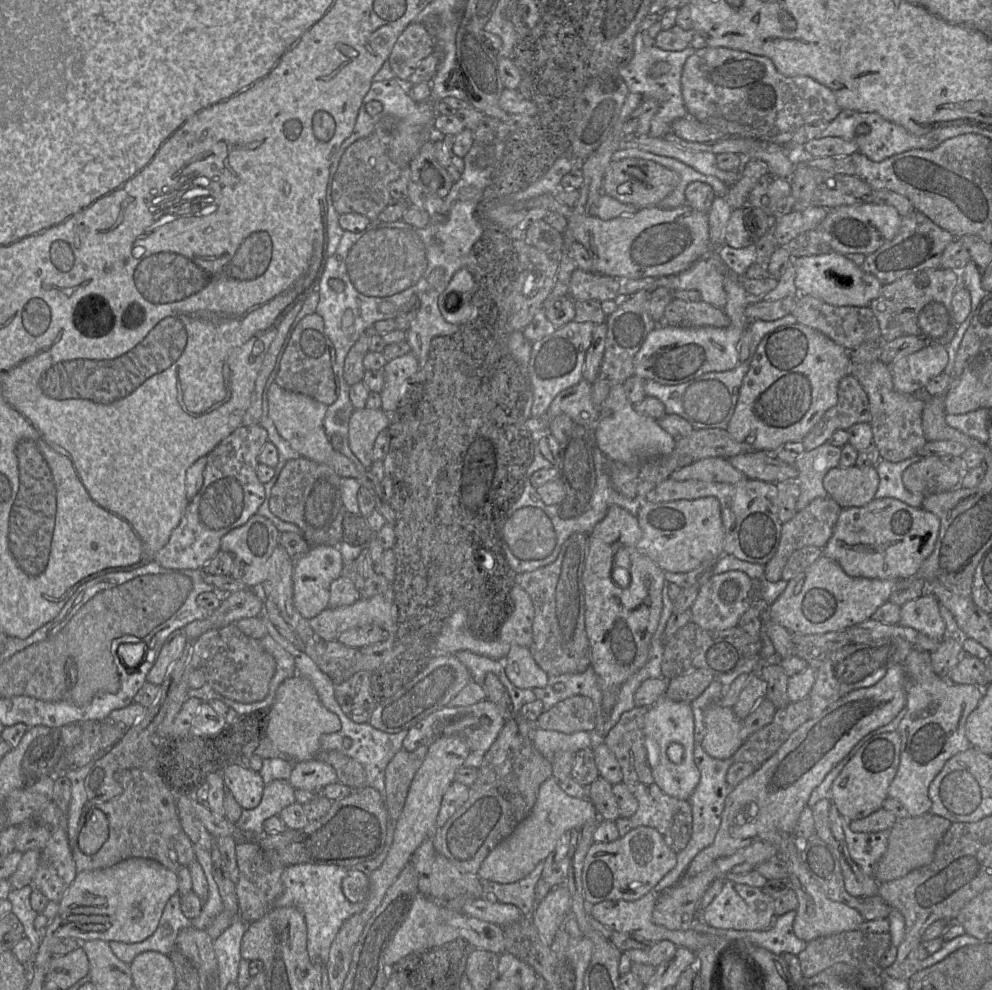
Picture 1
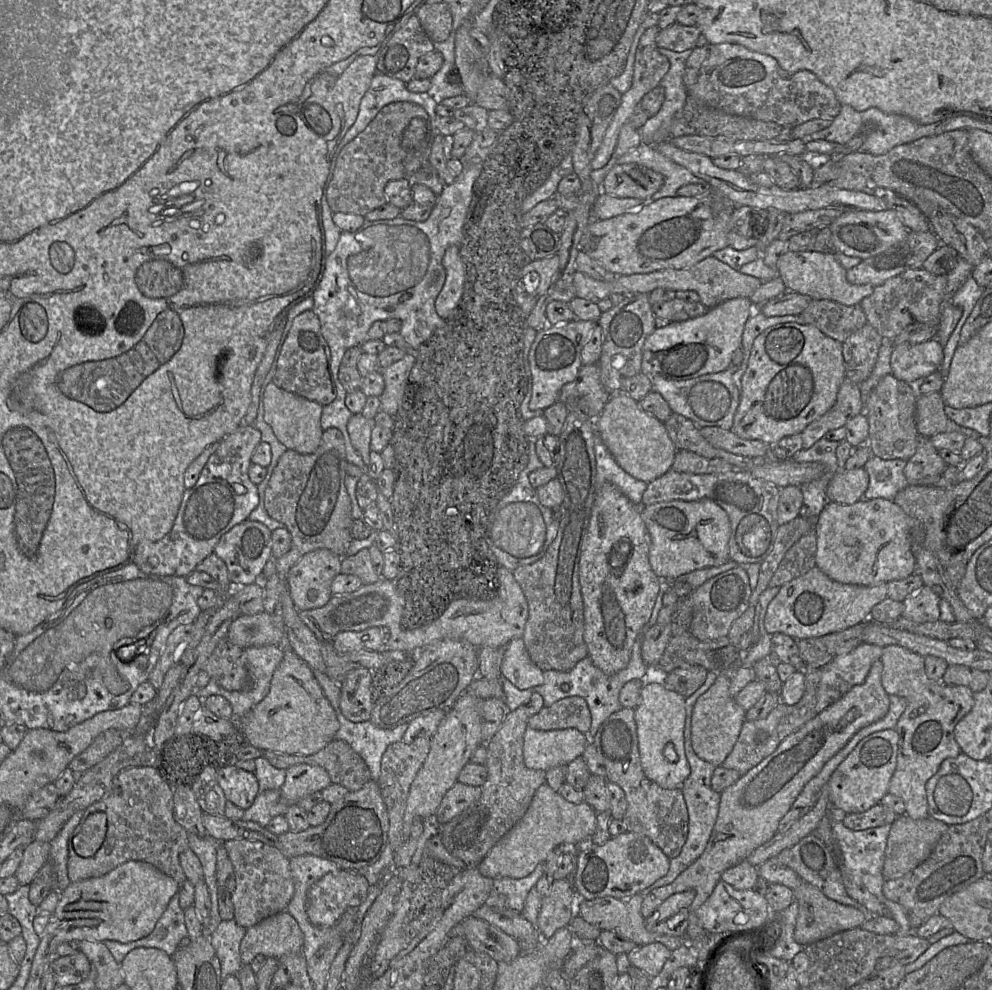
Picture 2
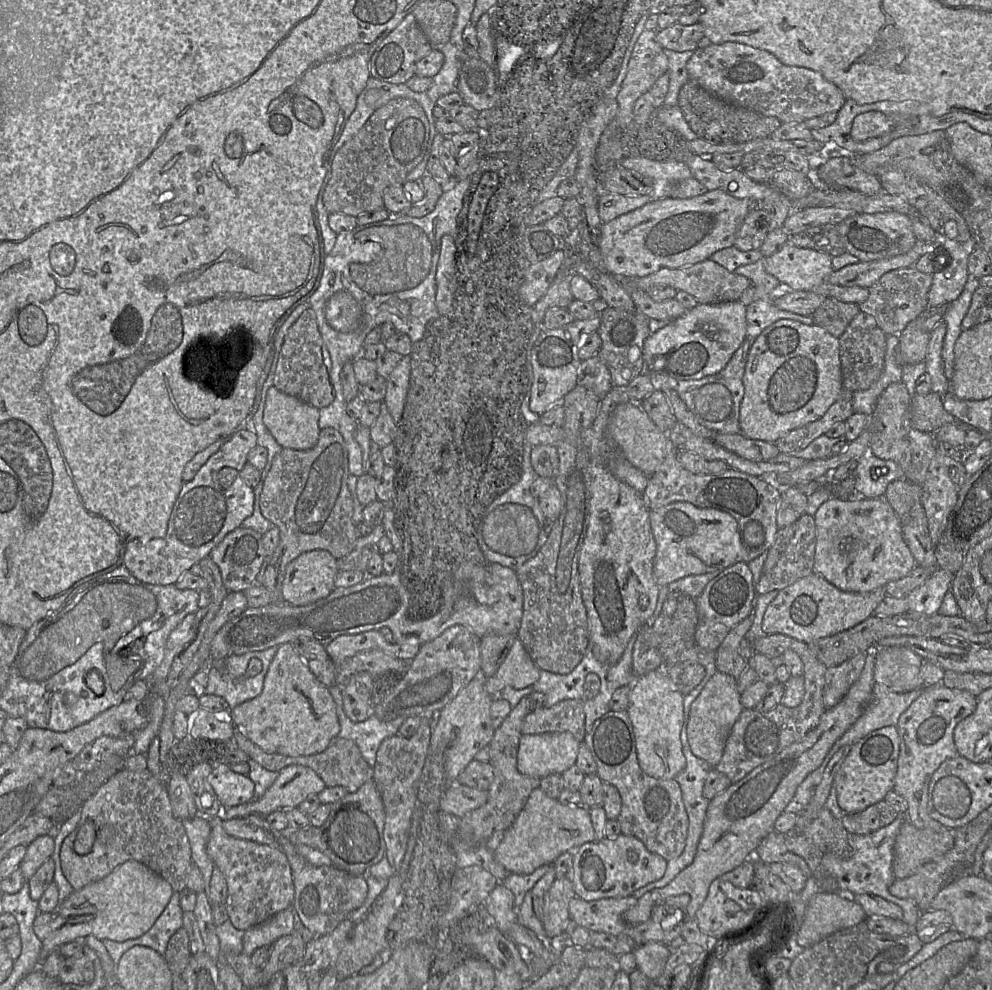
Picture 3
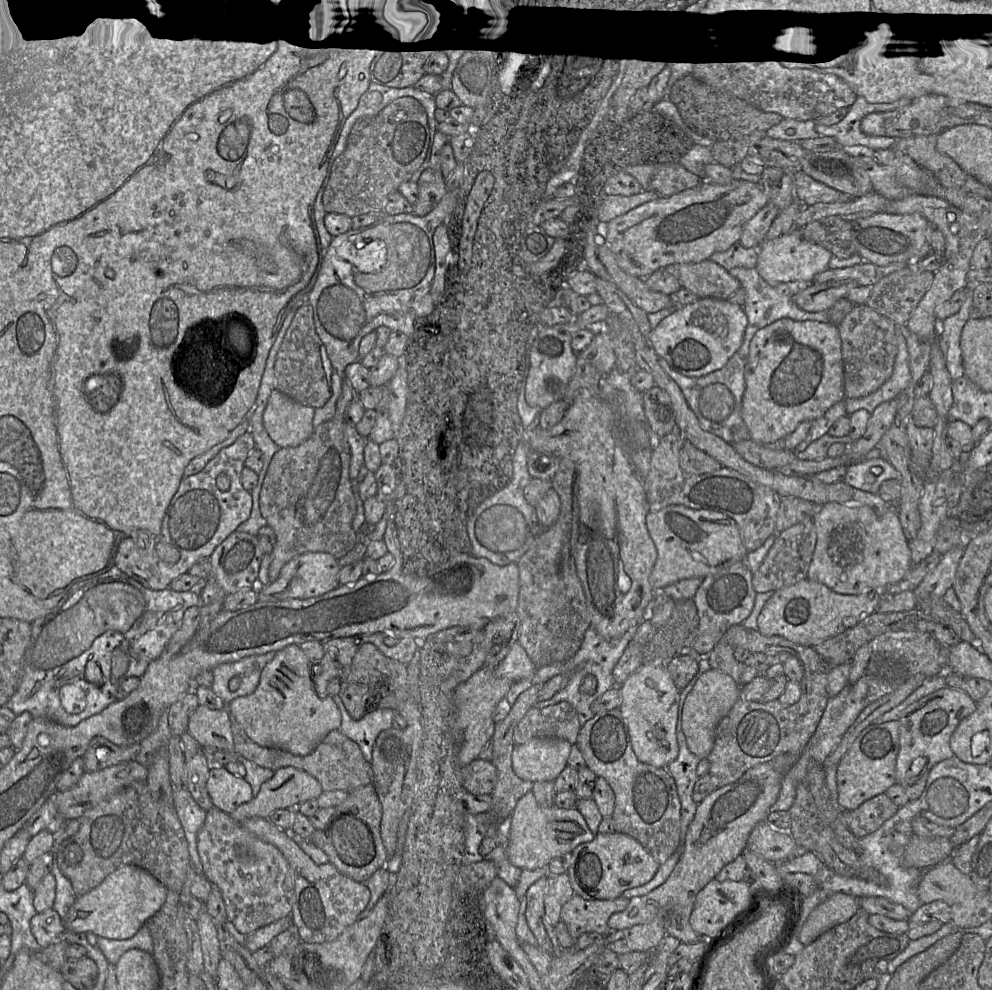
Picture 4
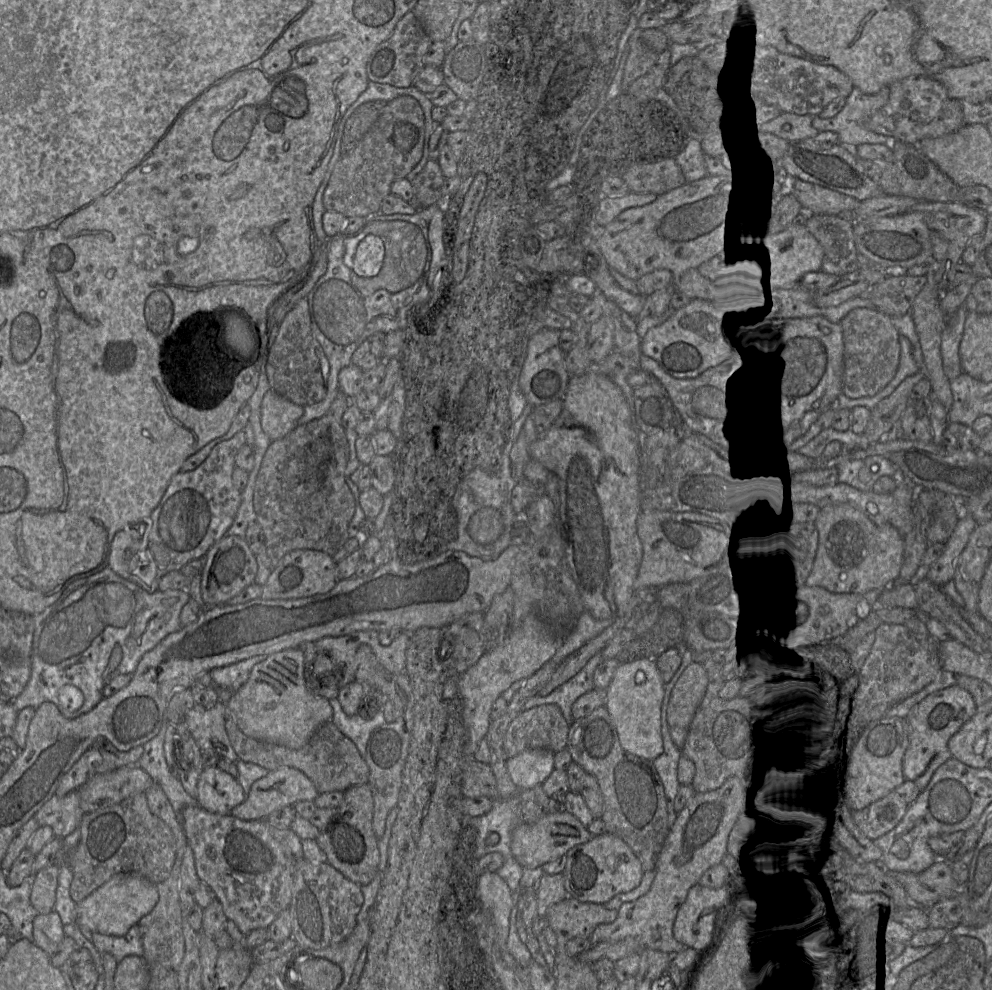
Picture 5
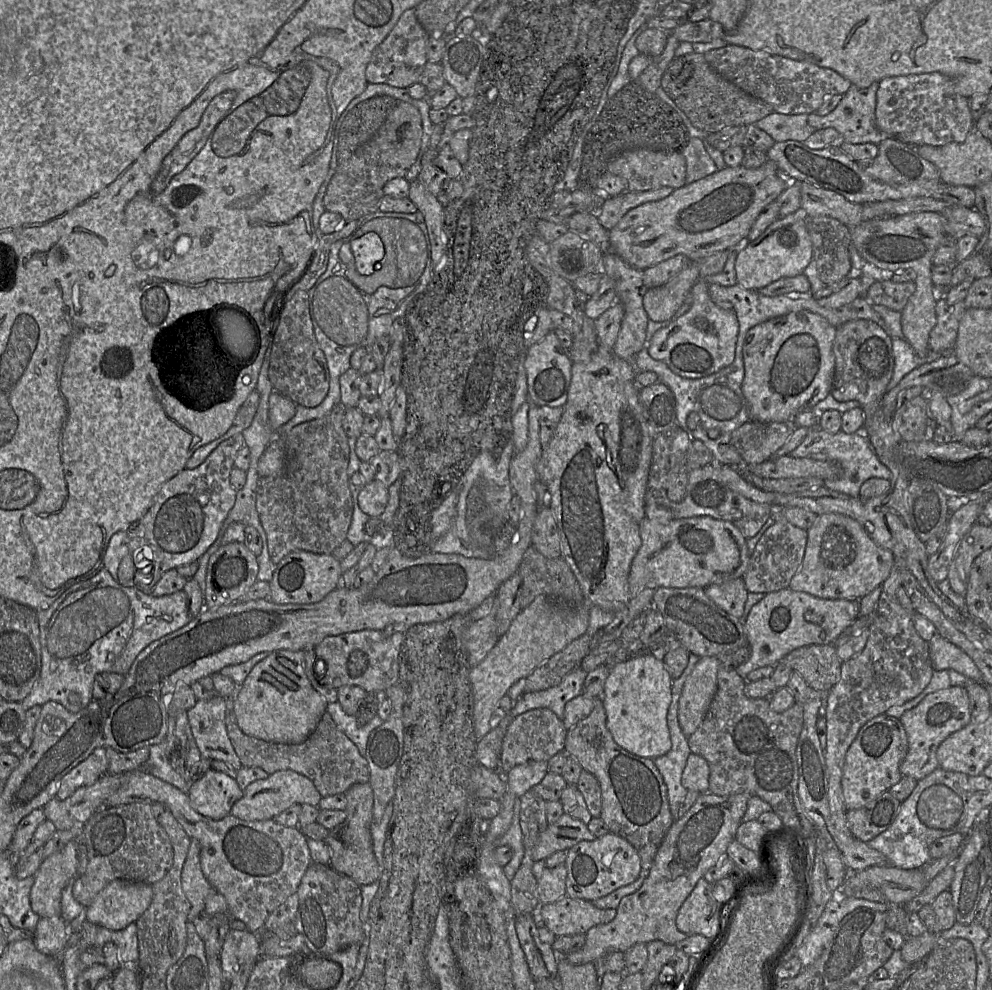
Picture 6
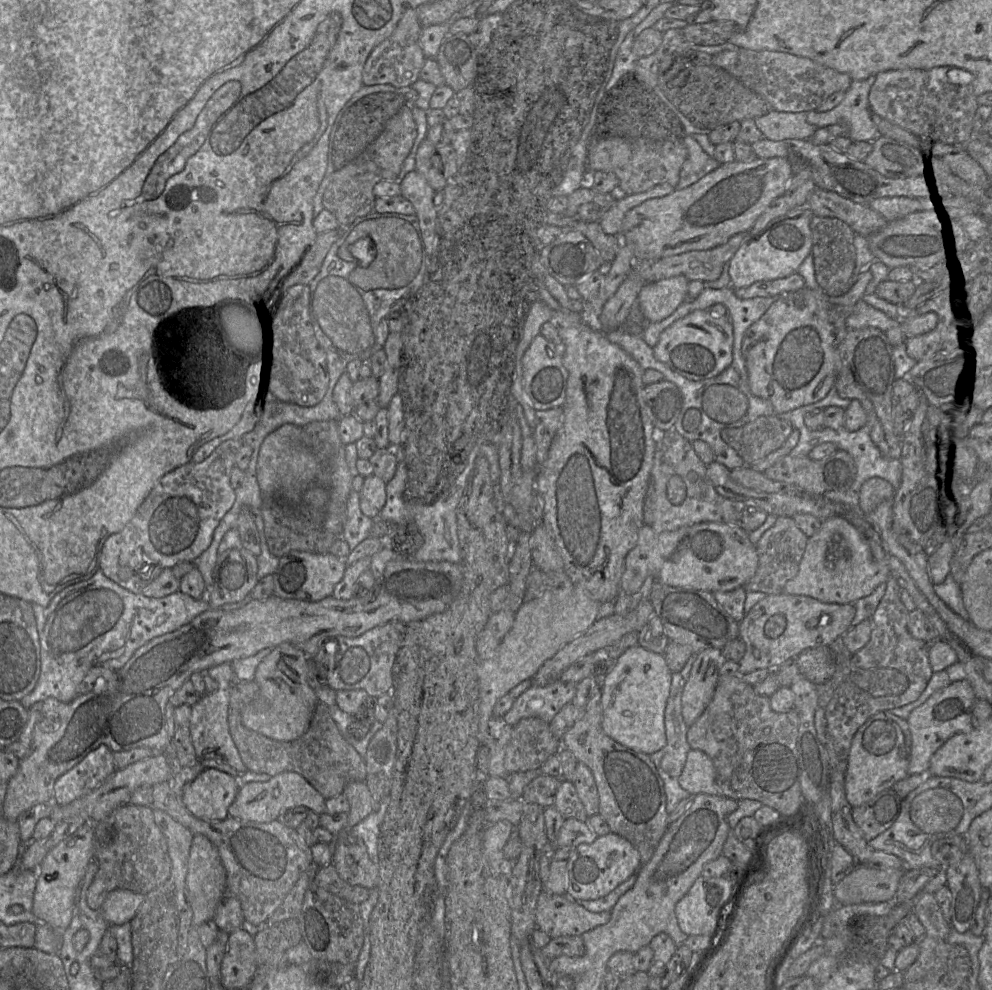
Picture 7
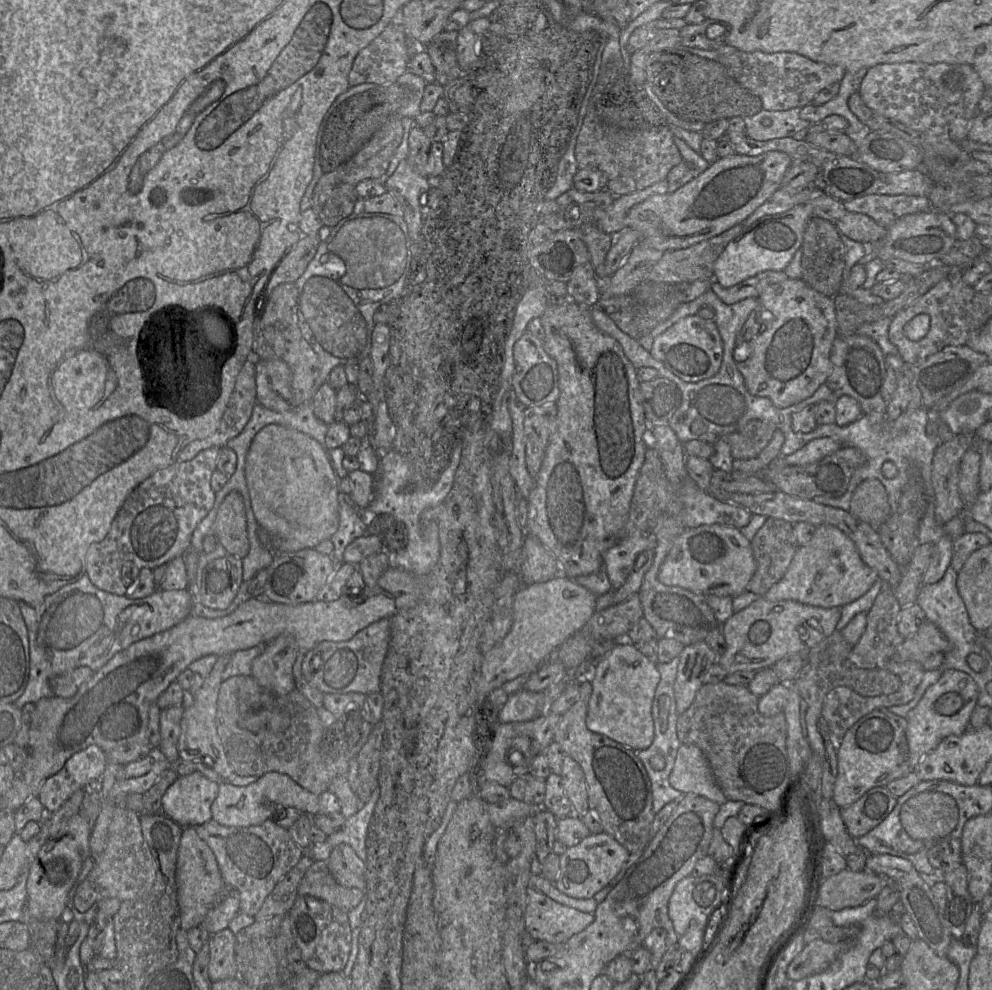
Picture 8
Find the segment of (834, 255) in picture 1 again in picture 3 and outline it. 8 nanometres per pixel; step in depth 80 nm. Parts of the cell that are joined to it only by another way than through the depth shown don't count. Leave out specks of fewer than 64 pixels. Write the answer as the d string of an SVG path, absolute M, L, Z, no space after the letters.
M787 242L775 254L764 257L766 271L776 277L780 285L788 286L792 290L811 291L827 298L835 298L842 302L860 303L866 301L870 295L869 288L853 286L845 287L828 282L829 275L834 271L832 257L813 249L800 248Z

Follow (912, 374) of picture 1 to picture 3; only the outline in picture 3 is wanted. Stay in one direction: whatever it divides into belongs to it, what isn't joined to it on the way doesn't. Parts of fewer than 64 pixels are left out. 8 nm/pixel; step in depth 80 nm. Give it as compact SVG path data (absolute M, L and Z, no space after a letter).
M916 319L900 333L900 363L917 364L925 361L930 334L916 326Z

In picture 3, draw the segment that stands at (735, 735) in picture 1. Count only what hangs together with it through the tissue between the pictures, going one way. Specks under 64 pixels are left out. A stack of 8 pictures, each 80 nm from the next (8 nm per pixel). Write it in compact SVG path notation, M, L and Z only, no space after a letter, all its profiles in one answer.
M717 671L690 707L687 738L692 753L714 768L721 760L727 738L744 707L740 702L737 679Z

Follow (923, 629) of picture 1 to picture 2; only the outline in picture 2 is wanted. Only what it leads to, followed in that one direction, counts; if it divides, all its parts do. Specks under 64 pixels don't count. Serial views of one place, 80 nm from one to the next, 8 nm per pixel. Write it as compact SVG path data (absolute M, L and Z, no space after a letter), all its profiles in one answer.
M923 586L906 598L902 616L917 623L934 622L940 619L941 598L928 586Z

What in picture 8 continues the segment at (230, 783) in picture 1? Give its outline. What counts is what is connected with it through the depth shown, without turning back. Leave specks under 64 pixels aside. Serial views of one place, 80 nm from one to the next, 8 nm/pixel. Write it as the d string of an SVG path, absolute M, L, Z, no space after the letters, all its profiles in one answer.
M199 771L179 776L169 786L161 800L161 811L182 827L196 827L212 819L211 805L218 794L219 782L212 781Z

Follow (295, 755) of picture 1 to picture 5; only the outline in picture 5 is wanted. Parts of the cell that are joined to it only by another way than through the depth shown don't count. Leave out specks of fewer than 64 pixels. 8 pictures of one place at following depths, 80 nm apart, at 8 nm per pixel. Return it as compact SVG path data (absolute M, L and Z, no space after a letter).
M299 648L270 654L264 661L254 665L247 681L234 693L226 707L231 710L239 729L246 736L290 749L304 747L323 723L333 720L330 700L314 693L309 687L305 675L304 654Z

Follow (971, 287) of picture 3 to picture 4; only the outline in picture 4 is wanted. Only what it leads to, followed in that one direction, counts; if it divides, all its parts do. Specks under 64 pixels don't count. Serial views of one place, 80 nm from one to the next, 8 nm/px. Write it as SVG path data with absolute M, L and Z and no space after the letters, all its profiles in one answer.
M967 282L969 292L960 310L939 323L937 331L937 343L944 354L946 368L953 381L964 375L962 362L960 338L964 325L969 319L970 308L972 305L971 287Z

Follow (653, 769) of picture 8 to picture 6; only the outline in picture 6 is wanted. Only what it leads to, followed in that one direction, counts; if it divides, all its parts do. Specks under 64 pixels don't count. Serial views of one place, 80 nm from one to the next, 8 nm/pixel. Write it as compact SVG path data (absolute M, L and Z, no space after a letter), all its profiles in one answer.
M690 653L689 661L682 674L672 680L671 702L667 710L667 725L671 740L671 749L664 755L651 758L663 777L667 787L669 809L674 821L680 818L677 809L688 790L681 783L681 776L688 756L692 753L687 736L683 733L678 720L678 702L687 677L700 657Z

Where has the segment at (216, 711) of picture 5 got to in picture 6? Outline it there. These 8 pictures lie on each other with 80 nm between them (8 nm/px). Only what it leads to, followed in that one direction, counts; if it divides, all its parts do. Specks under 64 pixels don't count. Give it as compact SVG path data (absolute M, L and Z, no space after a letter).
M219 694L211 699L197 700L196 704L187 711L188 722L202 757L224 761L238 771L242 764L227 734L226 708L227 699Z

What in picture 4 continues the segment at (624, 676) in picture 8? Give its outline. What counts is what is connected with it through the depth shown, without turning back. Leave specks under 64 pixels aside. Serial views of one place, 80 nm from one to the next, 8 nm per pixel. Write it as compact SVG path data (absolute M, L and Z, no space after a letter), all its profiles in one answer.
M646 661L619 686L622 702L619 710L628 724L632 748L639 761L660 768L667 768L679 753L676 737L677 711L680 690L676 687L666 661Z

